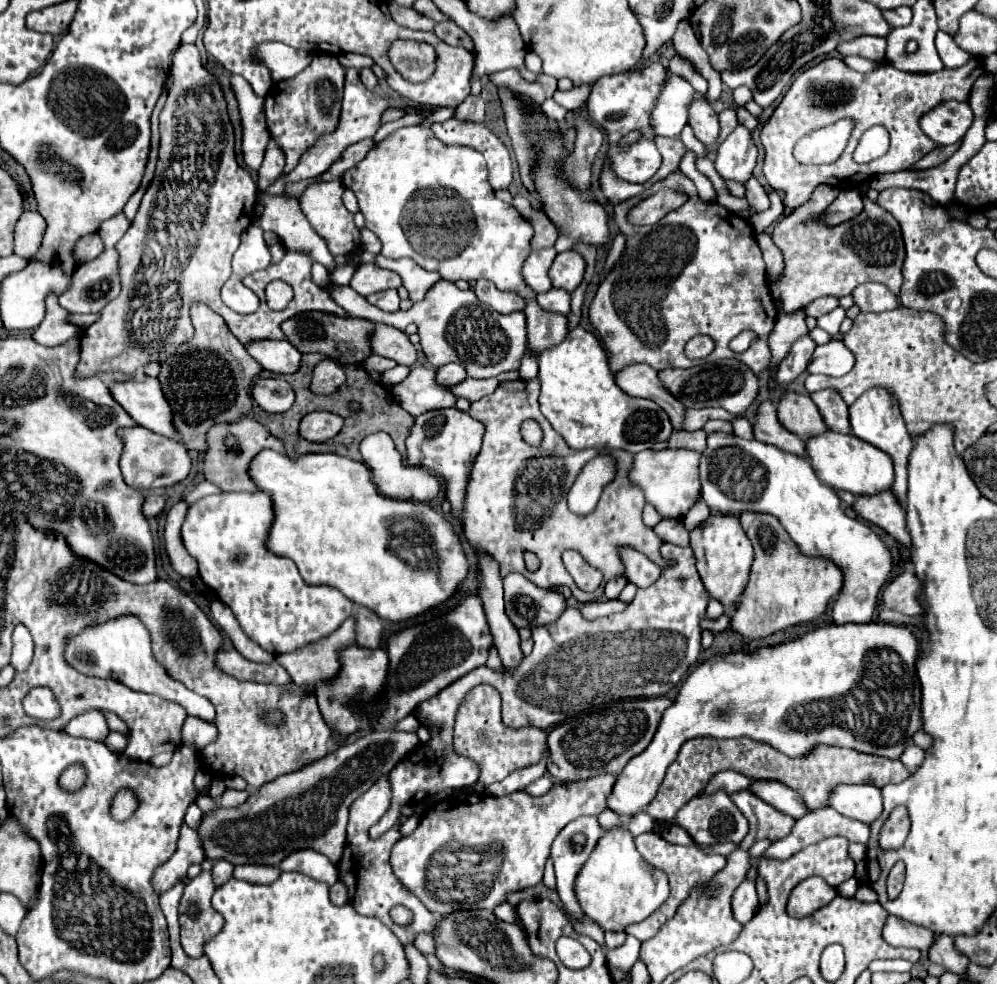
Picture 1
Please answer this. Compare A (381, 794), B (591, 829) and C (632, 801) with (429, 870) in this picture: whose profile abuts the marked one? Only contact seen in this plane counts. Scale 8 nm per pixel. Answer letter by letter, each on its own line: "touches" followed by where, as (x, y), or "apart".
A: touches (402, 883)
B: touches (565, 825)
C: touches (611, 791)

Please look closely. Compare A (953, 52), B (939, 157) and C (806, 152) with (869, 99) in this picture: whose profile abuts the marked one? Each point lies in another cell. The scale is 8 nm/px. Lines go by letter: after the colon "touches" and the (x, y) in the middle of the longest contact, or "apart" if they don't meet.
A: touches (960, 66)
B: touches (922, 157)
C: touches (818, 128)

